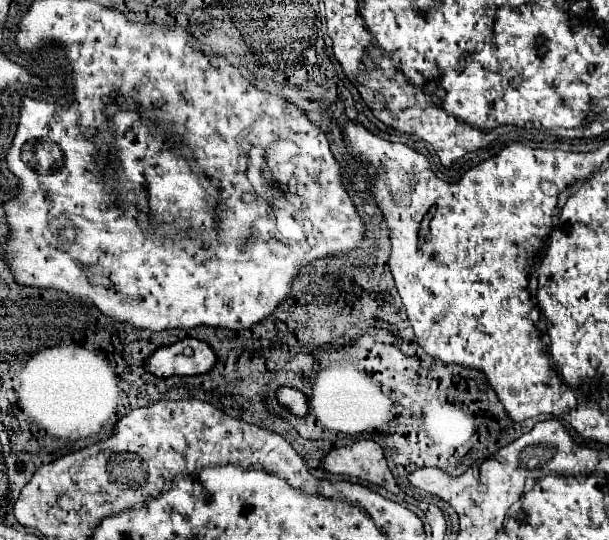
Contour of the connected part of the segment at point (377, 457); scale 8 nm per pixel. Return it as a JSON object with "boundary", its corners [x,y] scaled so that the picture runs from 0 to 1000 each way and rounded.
{"boundary":[[[585,817],[571,828],[545,831],[529,850],[529,869],[548,880],[578,880],[601,887],[632,902],[640,913],[655,913],[655,900],[631,850],[631,835],[617,817]]]}

